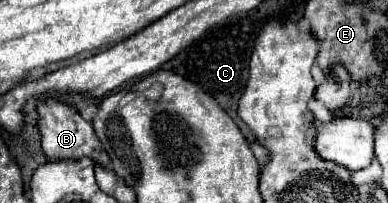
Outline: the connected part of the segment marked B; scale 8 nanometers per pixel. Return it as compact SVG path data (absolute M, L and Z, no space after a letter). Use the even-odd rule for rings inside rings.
M46 100L46 102L38 102L38 114L40 114L38 126L40 126L40 134L42 134L42 150L44 150L44 156L48 162L90 158L96 164L108 168L110 158L104 152L100 140L96 138L92 124L86 122L74 108L70 108L68 104L62 104L58 100Z

